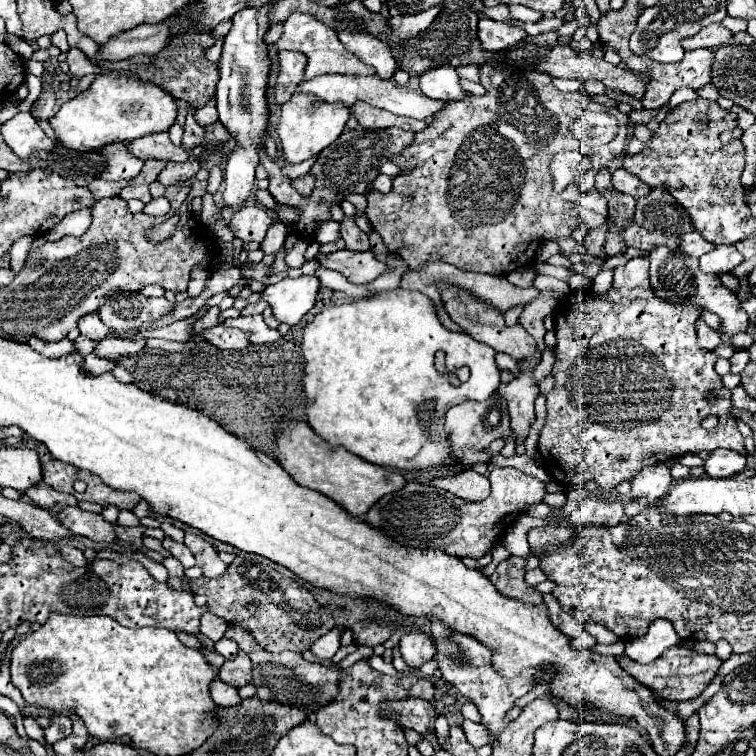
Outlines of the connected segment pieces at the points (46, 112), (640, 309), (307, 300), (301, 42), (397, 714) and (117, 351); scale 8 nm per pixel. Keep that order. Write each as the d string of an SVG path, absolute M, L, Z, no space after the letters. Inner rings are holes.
M46 85L42 89L40 99L36 101L36 109L34 109L34 117L38 119L50 119L54 115L54 103L56 103L56 95L54 95L54 87Z
M634 257L626 265L614 269L614 285L606 295L594 297L590 293L572 291L554 311L556 363L552 375L556 385L548 393L548 415L540 431L538 453L544 457L544 469L556 481L572 485L560 517L568 519L578 529L600 523L616 525L624 517L624 507L620 503L606 505L596 495L584 491L582 483L586 481L595 481L606 491L616 493L619 483L632 479L644 467L678 459L690 451L698 453L702 449L714 451L724 447L746 455L744 439L730 411L734 407L730 391L724 389L720 375L714 371L718 357L712 351L700 349L696 343L696 319L702 309L658 299L650 287L648 265L648 257ZM708 393L714 393L716 399L708 401ZM708 415L718 417L714 429L702 427ZM634 419L650 419L650 423L638 423L638 427L634 427Z
M300 275L296 279L284 277L262 291L262 299L270 303L274 317L282 323L296 325L314 305L320 279L316 275Z
M292 13L284 21L284 33L274 43L274 47L278 51L286 49L286 51L300 51L300 53L306 55L308 65L306 65L306 71L304 71L304 79L312 79L316 75L326 75L326 73L340 73L340 75L374 75L376 73L374 67L368 67L356 55L346 51L334 31L330 31L318 19L314 19L306 13Z
M402 699L400 703L398 701L386 701L384 703L384 713L392 719L398 721L400 727L408 727L408 729L414 729L418 731L420 735L426 735L426 733L432 733L432 727L434 727L434 721L436 721L436 709L422 701L422 699Z
M106 337L102 339L96 349L94 349L94 355L96 357L104 357L104 359L110 359L110 357L116 357L116 355L124 355L124 353L138 353L142 351L144 347L144 341L140 343L132 343L132 341L122 341L122 339L116 339L116 337Z

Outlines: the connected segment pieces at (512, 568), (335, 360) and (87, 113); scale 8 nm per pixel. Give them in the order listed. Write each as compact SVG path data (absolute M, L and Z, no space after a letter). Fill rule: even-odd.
M508 557L502 561L490 575L490 581L504 597L512 597L536 607L542 605L542 595L524 583L524 559L520 557Z
M390 289L390 291L380 291L374 293L370 297L362 297L358 301L350 301L350 303L342 303L342 305L334 305L324 309L322 313L318 313L312 321L312 325L308 325L304 329L304 339L302 339L302 353L306 359L304 365L304 393L306 393L306 415L308 415L308 423L310 427L322 437L326 439L330 445L342 445L346 447L350 453L362 457L368 463L374 465L384 465L384 467L398 467L398 469L430 469L430 467L442 467L444 463L450 465L450 457L448 457L448 443L446 441L446 433L444 433L444 415L450 407L462 403L462 401L486 401L490 395L496 391L500 384L500 371L495 361L496 351L490 346L480 343L472 337L468 337L466 333L452 333L448 331L442 323L438 323L436 311L434 311L434 303L420 291L408 291L408 289ZM436 351L444 351L446 353L446 373L438 373L434 369L434 353ZM460 367L470 367L470 381L454 385L450 381L450 377L454 377L454 373Z
M102 73L78 97L62 103L58 113L50 119L56 139L62 147L72 151L96 151L110 143L130 143L138 137L168 131L176 121L176 99L158 85L140 79L116 77Z

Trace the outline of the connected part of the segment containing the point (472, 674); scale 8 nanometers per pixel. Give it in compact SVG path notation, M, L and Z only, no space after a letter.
M432 621L430 625L432 637L436 641L436 655L434 661L438 663L438 669L442 673L442 677L452 683L454 689L458 689L458 693L466 699L470 699L482 717L482 725L486 729L490 729L490 735L494 737L490 745L498 745L498 739L502 735L502 731L510 725L510 721L506 721L506 713L514 707L516 699L520 699L522 695L526 695L528 691L532 691L534 681L532 679L504 679L502 675L498 675L498 671L494 671L492 665L492 653L490 647L478 643L478 639L474 639L472 635L462 635L458 631L450 631L450 627L446 627L446 623L442 621Z

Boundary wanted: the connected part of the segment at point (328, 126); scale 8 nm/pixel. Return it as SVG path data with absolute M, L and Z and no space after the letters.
M294 93L292 99L282 105L280 121L276 127L276 133L282 143L282 157L288 163L302 163L302 161L318 155L326 145L334 143L334 139L340 137L348 117L350 117L350 109L342 107L340 103L330 105L330 103L318 101L310 95Z

